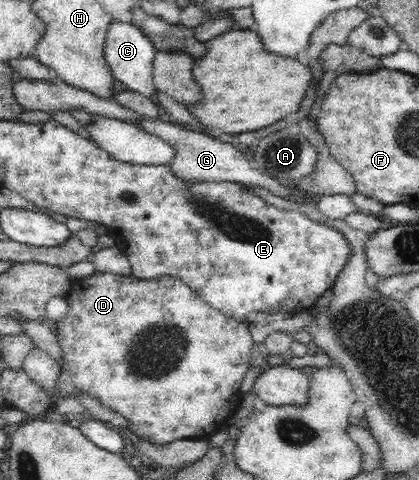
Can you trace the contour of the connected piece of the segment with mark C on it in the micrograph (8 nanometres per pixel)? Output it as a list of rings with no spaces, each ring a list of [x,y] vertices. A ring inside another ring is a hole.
[[[112,22],[104,39],[104,60],[110,68],[113,79],[126,86],[128,90],[154,99],[156,83],[153,79],[153,61],[157,53],[151,39],[135,24]]]

